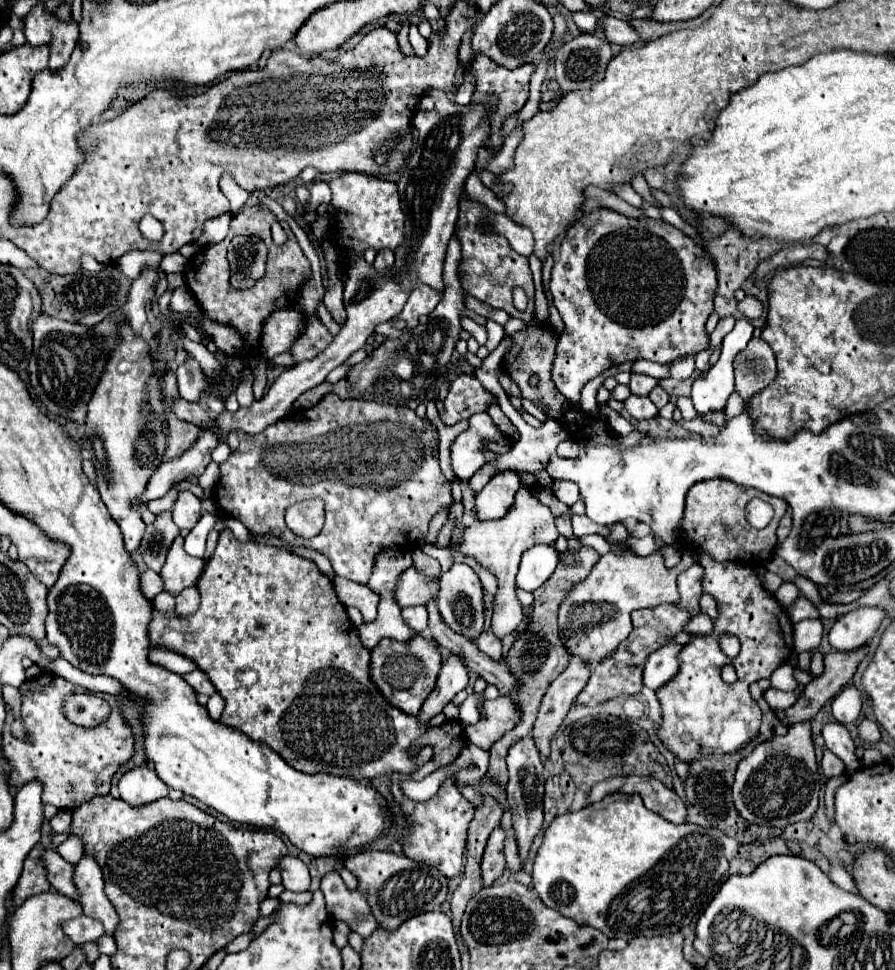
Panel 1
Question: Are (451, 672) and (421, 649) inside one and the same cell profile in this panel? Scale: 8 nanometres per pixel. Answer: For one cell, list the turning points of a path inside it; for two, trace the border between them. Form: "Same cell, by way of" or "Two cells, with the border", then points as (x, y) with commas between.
Two cells, with the border (418, 716), (424, 701), (434, 690), (445, 655)

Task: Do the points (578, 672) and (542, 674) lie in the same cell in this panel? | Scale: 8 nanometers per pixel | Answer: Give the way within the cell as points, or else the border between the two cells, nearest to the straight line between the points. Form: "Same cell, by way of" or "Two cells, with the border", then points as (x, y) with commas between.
Two cells, with the border (532, 733), (542, 699), (546, 695), (548, 687), (575, 659)

